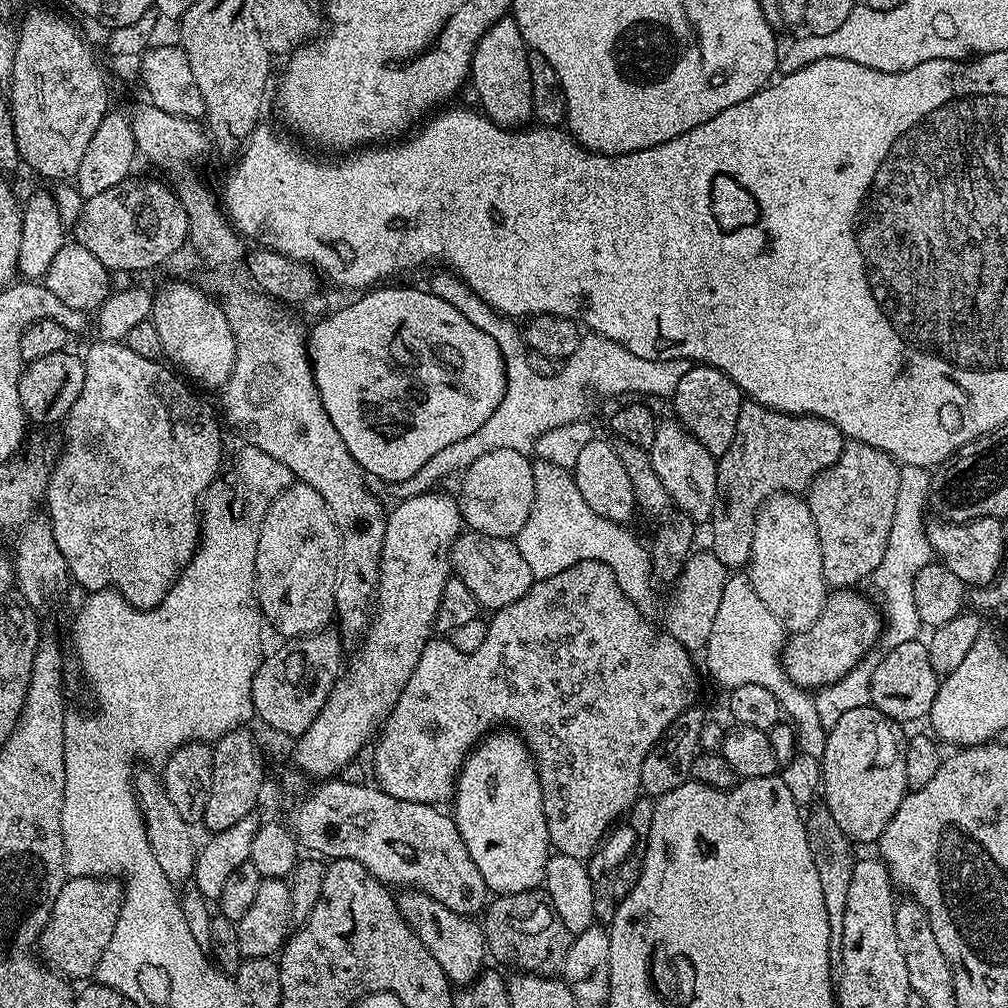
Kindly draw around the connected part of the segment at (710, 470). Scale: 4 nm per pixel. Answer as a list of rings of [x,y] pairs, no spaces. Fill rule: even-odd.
[[[672,418],[661,419],[657,423],[654,446],[650,449],[650,455],[654,474],[658,474],[662,486],[666,486],[673,505],[695,522],[711,521],[717,502],[717,457],[710,455],[706,446],[702,446],[702,442],[698,442],[683,424]]]

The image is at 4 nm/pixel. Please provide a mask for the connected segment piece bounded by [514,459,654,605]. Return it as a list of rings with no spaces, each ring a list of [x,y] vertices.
[[[539,459],[532,469],[534,506],[530,506],[526,526],[522,526],[514,538],[518,554],[522,554],[526,566],[530,566],[532,577],[536,580],[554,578],[575,564],[597,560],[614,570],[614,578],[618,578],[618,586],[622,586],[622,594],[626,594],[630,602],[637,605],[643,602],[651,594],[654,583],[649,549],[640,545],[624,524],[615,524],[602,518],[602,514],[594,514],[594,510],[586,506],[586,498],[582,498],[582,490],[578,490],[575,475],[569,469]]]

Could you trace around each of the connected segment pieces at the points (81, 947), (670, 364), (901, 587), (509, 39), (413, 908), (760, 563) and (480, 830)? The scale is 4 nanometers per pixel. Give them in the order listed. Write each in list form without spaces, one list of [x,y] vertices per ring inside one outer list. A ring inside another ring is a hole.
[[[73,876],[65,879],[62,890],[54,902],[54,910],[40,935],[38,952],[43,963],[69,981],[77,982],[76,980],[84,979],[87,981],[95,973],[102,954],[106,954],[106,946],[110,946],[110,934],[114,934],[114,926],[118,922],[118,914],[123,901],[123,887],[115,878]]]
[[[595,334],[581,335],[578,350],[561,367],[558,374],[543,376],[530,367],[529,349],[519,335],[512,336],[500,345],[500,353],[504,359],[506,374],[506,390],[502,402],[498,402],[498,410],[470,434],[470,438],[462,438],[462,442],[450,442],[446,450],[434,454],[430,462],[414,474],[414,478],[406,478],[406,482],[391,485],[390,492],[396,495],[397,501],[417,496],[423,492],[439,489],[447,476],[462,474],[482,454],[490,454],[490,450],[518,450],[531,453],[538,438],[555,427],[566,426],[576,420],[584,420],[588,416],[588,388],[593,388],[600,396],[624,396],[627,392],[641,392],[644,396],[671,397],[672,391],[682,382],[682,374],[690,366],[686,360],[655,360],[654,358],[638,358],[638,354],[630,354],[626,346],[614,342],[605,336]]]
[[[903,465],[898,478],[898,503],[894,506],[894,522],[890,526],[890,538],[886,554],[878,570],[871,576],[870,582],[876,586],[882,605],[882,644],[885,649],[910,642],[921,634],[922,625],[918,618],[918,606],[914,606],[914,578],[918,570],[933,563],[934,553],[924,520],[924,507],[930,504],[934,491],[934,476],[929,469],[922,466]]]
[[[511,18],[499,20],[489,26],[472,51],[470,88],[472,84],[484,115],[503,128],[516,130],[533,119],[529,51],[516,21]]]
[[[409,888],[401,893],[396,896],[396,905],[402,918],[412,927],[422,946],[426,946],[426,950],[434,954],[434,962],[442,966],[449,981],[453,985],[463,986],[475,980],[485,967],[486,945],[483,927],[473,917],[458,914],[450,910],[450,906],[442,906],[442,902],[430,898],[430,894],[420,892],[416,888]]]
[[[777,494],[764,501],[760,513],[756,515],[751,568],[750,579],[754,590],[758,590],[758,598],[766,602],[770,614],[774,614],[774,618],[778,618],[780,625],[789,633],[804,632],[814,626],[814,622],[818,622],[824,604],[828,601],[830,589],[824,580],[822,546],[818,542],[818,530],[814,526],[807,499],[796,494]]]
[[[496,730],[484,737],[473,748],[460,768],[454,793],[454,819],[478,874],[486,882],[489,893],[509,896],[519,892],[531,892],[544,883],[544,867],[550,855],[548,827],[542,802],[540,779],[536,773],[536,761],[532,759],[528,745],[512,730]]]

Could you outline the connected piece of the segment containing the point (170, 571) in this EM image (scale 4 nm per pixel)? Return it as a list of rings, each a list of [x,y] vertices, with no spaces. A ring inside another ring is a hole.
[[[96,342],[88,353],[83,353],[82,359],[84,361],[82,394],[62,421],[64,449],[59,449],[56,462],[52,466],[52,475],[48,478],[46,515],[52,523],[54,542],[58,542],[62,558],[66,558],[69,577],[75,583],[77,580],[82,587],[88,588],[89,593],[101,592],[104,588],[114,588],[136,608],[157,608],[172,589],[172,585],[176,583],[180,573],[196,555],[202,539],[202,527],[200,528],[200,516],[196,513],[196,503],[199,502],[200,495],[215,482],[216,475],[220,472],[220,455],[224,452],[224,444],[220,441],[221,421],[218,416],[216,421],[211,406],[206,401],[199,400],[191,392],[193,389],[171,367],[163,368],[160,360],[141,358],[123,342]]]

